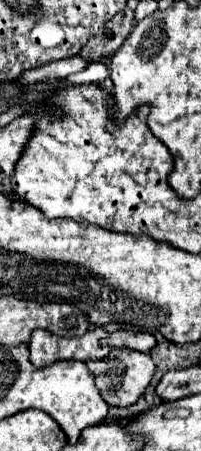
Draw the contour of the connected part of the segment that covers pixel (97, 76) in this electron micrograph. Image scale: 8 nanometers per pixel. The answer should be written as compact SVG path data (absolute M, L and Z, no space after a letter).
M93 62L87 70L81 70L75 74L71 74L67 78L59 82L59 86L62 85L81 85L81 84L90 84L98 83L101 80L105 80L109 76L109 68L103 64L103 62Z

